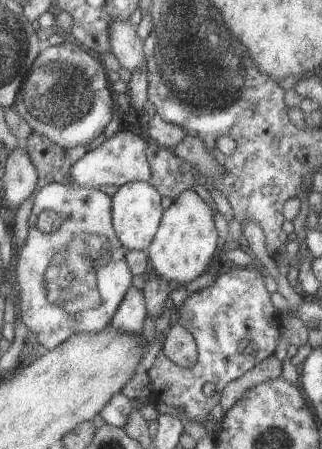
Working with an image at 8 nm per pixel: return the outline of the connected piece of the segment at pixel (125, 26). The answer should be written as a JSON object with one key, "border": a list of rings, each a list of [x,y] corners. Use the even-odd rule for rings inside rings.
{"border":[[[116,19],[111,24],[110,51],[118,58],[121,66],[130,71],[139,70],[140,67],[144,66],[145,72],[147,72],[147,63],[143,51],[145,41],[138,37],[136,29],[137,27],[132,25],[130,21]]]}

